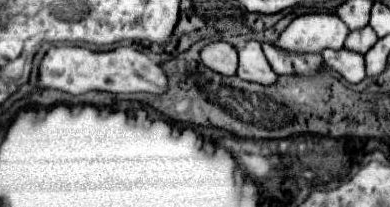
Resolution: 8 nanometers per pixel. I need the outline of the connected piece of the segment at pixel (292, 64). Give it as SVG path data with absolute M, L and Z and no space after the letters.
M261 43L263 53L271 65L271 69L277 75L289 75L289 73L315 73L323 65L321 55L309 55L309 53L291 53L285 49L279 49L273 43Z

